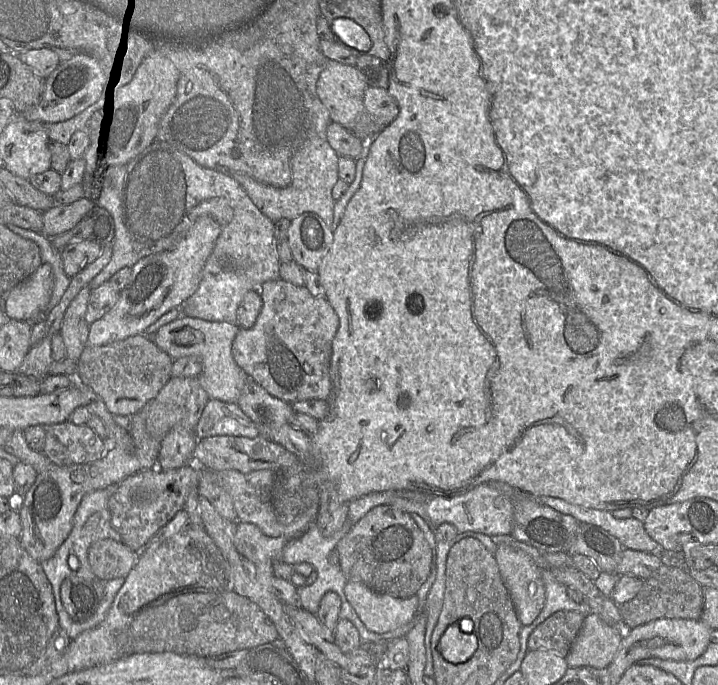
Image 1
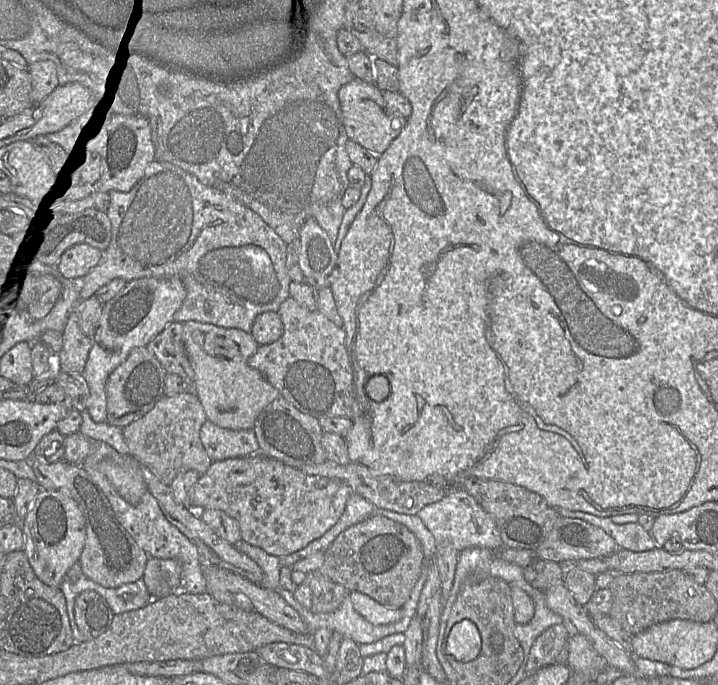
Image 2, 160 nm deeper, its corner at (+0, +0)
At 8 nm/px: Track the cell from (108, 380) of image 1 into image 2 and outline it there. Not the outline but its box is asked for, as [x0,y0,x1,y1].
[106,347,166,428]

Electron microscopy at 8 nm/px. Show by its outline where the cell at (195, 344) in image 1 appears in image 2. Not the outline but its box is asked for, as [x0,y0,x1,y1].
[182,321,280,429]

